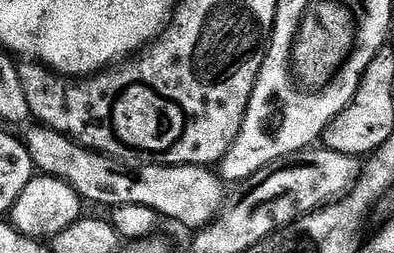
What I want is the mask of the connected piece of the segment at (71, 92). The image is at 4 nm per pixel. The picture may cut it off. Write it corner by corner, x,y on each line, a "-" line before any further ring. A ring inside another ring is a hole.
39,64
24,65
19,75
27,93
31,117
36,123
46,126
49,130
56,130
67,135
80,146
97,150
108,156
112,154
113,144
109,140
111,134
107,134
109,128
95,130
95,126
91,126
91,130
87,130
87,122
99,122
99,126
105,126
107,114
99,114
99,110
91,110
91,118
87,118
87,106
83,106
83,84
72,84
70,81
60,80
57,74

